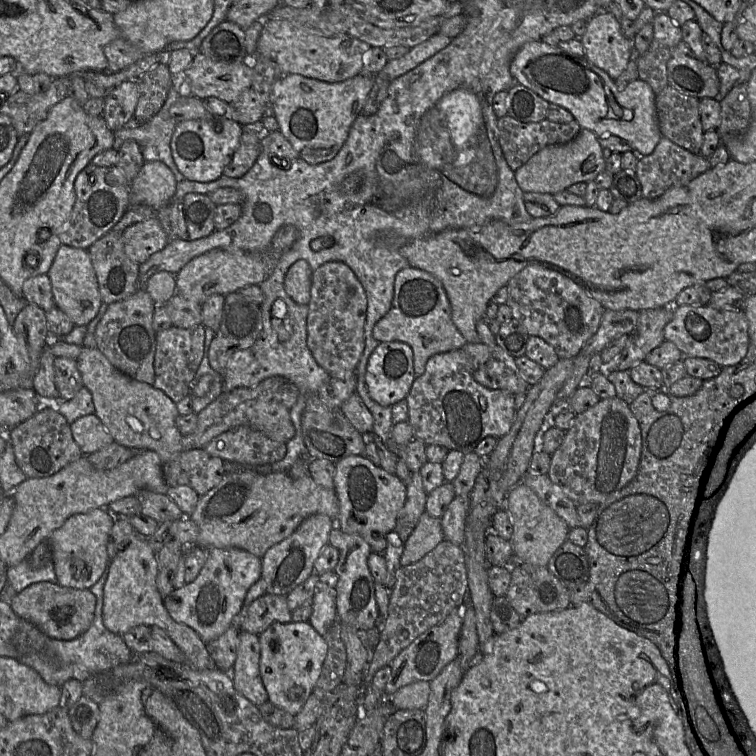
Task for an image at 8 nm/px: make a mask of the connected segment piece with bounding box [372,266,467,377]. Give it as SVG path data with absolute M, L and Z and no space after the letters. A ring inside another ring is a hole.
M411 266L396 274L391 307L375 324L372 335L378 342L400 341L408 344L413 350L416 377L424 373L430 357L459 350L467 344L452 321L451 306L442 283L432 274Z

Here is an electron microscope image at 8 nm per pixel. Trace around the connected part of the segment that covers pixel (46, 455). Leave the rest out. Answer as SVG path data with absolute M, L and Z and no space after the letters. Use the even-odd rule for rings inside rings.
M44 405L33 416L4 433L13 446L17 465L27 478L51 476L83 455L67 419L59 411Z

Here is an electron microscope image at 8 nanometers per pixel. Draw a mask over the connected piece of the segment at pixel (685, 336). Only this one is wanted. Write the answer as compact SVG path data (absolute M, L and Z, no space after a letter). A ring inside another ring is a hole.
M710 305L675 306L674 316L664 328L665 340L673 342L684 356L710 359L719 366L732 366L740 363L746 356L750 345L749 322L744 310L718 310Z

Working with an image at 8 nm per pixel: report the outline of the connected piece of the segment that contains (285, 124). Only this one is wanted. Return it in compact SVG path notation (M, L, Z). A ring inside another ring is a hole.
M364 72L344 81L326 82L299 74L285 74L274 84L269 114L276 118L279 131L291 142L301 159L311 164L329 161L338 154L355 119L362 113L373 88L374 75Z

